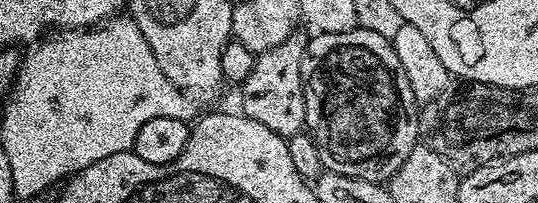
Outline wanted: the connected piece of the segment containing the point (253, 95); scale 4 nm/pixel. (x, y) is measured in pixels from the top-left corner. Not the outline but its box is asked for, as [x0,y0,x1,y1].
[239,31,306,138]

